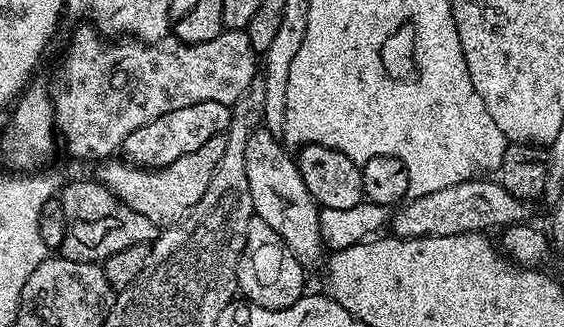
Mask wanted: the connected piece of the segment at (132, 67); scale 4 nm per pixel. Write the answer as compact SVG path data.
M82 23L77 27L79 29L71 35L70 46L66 49L66 66L62 69L62 82L58 85L58 94L57 91L53 94L52 108L54 110L56 133L61 144L63 141L66 144L67 151L72 156L79 157L82 161L90 161L93 157L98 157L97 159L113 158L121 150L124 139L128 139L128 135L132 135L132 131L144 127L144 123L152 123L152 119L160 119L160 115L164 115L168 111L180 111L180 107L188 107L192 103L208 103L209 101L212 103L224 103L228 106L235 104L244 96L246 89L253 83L260 69L260 61L256 56L252 43L249 41L249 35L241 29L226 29L208 42L190 45L187 42L179 41L174 35L161 37L159 41L140 41L137 39L114 39L118 41L108 41L112 39L103 39L98 29L90 23Z

